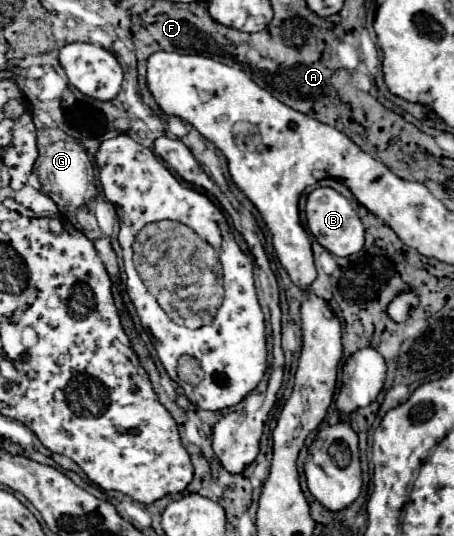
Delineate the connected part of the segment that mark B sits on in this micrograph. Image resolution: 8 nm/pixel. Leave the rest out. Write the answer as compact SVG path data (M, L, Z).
M317 188L307 196L307 206L305 206L305 216L307 216L307 228L309 232L317 238L317 242L327 248L335 256L351 256L363 248L363 234L365 228L349 204L345 196L335 192L333 188Z

